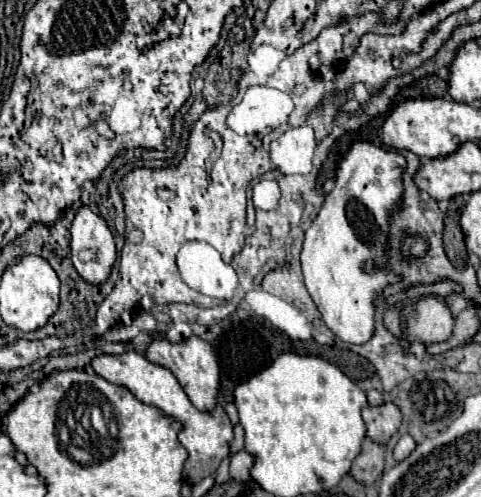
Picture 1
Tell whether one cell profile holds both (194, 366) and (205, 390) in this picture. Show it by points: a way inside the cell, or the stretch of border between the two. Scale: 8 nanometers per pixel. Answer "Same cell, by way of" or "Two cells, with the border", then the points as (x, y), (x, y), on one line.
Same cell, by way of (194, 382)

